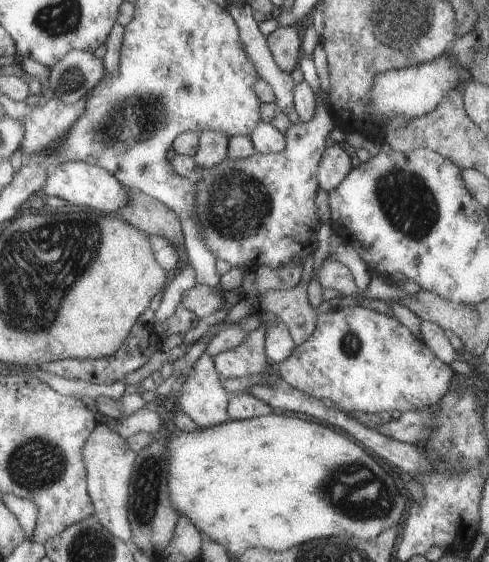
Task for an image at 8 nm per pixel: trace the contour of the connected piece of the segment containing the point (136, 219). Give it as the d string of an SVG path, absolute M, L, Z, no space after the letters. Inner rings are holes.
M130 191L126 204L116 214L148 236L158 235L168 239L178 249L181 260L188 259L181 222L176 213L159 200L140 191Z

